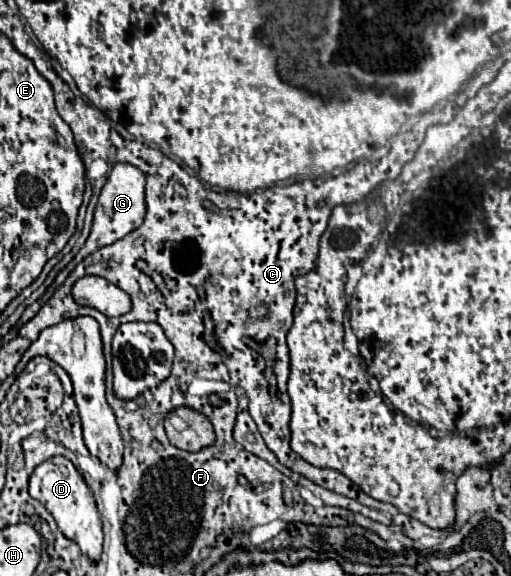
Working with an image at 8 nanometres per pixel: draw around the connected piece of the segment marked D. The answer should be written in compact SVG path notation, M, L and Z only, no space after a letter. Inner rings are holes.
M52 456L52 458L44 460L42 464L38 464L30 476L30 496L44 504L44 508L54 516L62 534L66 538L74 540L90 560L100 558L102 538L104 538L100 512L96 508L94 496L86 484L84 476L76 470L76 466L68 458Z

